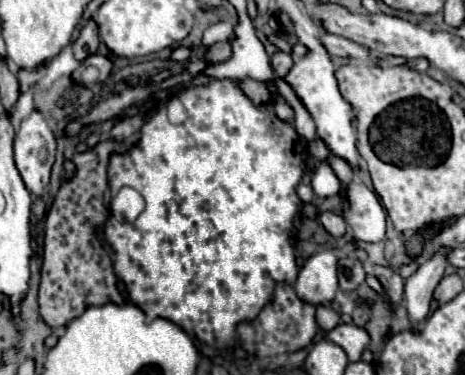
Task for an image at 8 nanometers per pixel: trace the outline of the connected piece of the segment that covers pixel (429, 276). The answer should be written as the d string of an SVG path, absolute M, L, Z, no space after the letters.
M447 251L433 255L427 261L421 261L421 267L405 283L405 305L413 329L425 323L433 299L433 291L443 277L447 267Z

